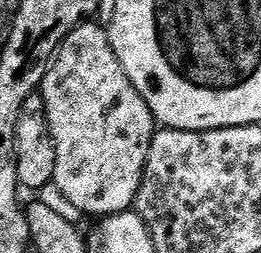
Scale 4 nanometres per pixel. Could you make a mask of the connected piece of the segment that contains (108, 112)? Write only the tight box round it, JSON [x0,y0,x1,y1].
[42,21,158,220]

